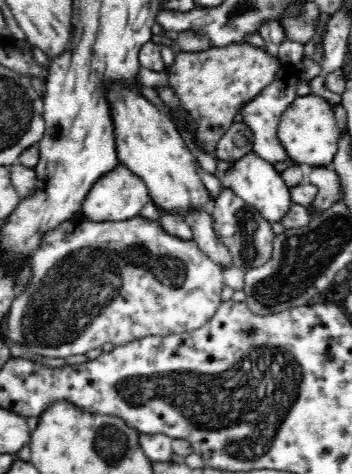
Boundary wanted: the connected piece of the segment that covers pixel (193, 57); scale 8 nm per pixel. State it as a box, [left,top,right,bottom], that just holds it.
[166,42,284,153]

